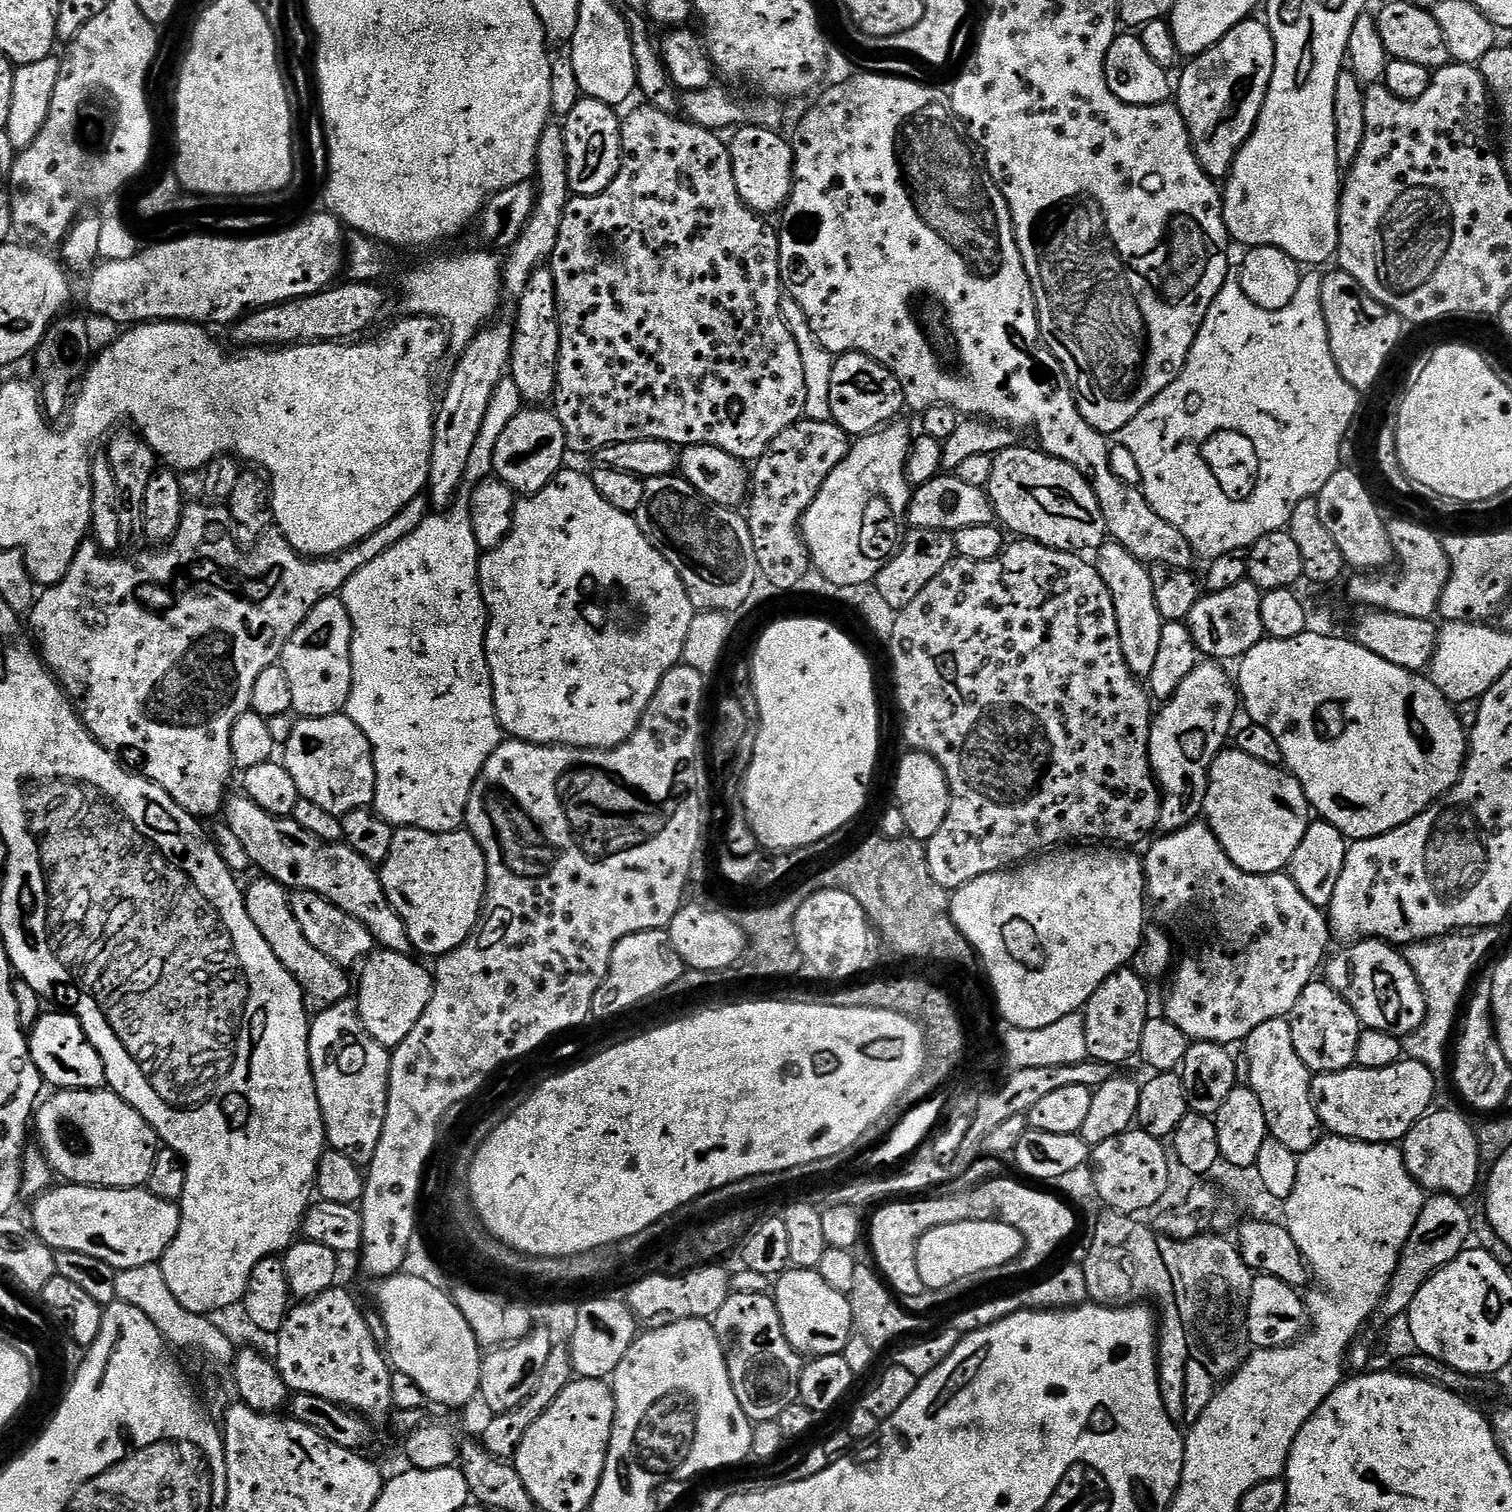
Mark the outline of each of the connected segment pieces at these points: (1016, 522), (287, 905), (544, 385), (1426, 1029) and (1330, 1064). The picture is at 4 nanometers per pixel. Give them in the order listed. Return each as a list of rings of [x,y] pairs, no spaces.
[[[1020,447],[1007,448],[992,457],[990,482],[986,491],[988,497],[992,499],[995,519],[1009,533],[1012,531],[1013,537],[1034,540],[1042,546],[1053,548],[1059,552],[1080,554],[1085,551],[1083,548],[1099,549],[1108,536],[1108,527],[1102,518],[1096,491],[1093,490],[1089,477],[1085,473],[1079,472],[1074,466],[1049,456],[1043,450],[1037,450],[1035,447],[1033,447],[1034,449]]]
[[[259,879],[246,888],[244,905],[250,914],[250,922],[254,922],[258,934],[262,934],[262,938],[266,940],[278,962],[300,983],[300,988],[309,1001],[317,1000],[320,1006],[327,1006],[336,1004],[340,1000],[349,999],[349,973],[334,962],[330,962],[330,958],[326,958],[326,954],[314,950],[314,946],[310,946],[310,942],[306,942],[306,936],[302,934],[302,928],[298,926],[292,913],[289,889],[274,880]]]
[[[541,266],[534,269],[530,274],[530,282],[526,282],[526,290],[522,290],[515,304],[510,379],[514,386],[518,386],[518,394],[525,405],[544,406],[553,399],[556,391],[556,363],[560,345],[556,287],[551,267]]]
[[[1478,928],[1465,931],[1463,934],[1421,940],[1419,944],[1410,944],[1403,949],[1402,955],[1408,961],[1410,970],[1414,970],[1422,986],[1422,994],[1426,998],[1426,1018],[1422,1026],[1418,1026],[1402,1040],[1402,1052],[1407,1059],[1422,1062],[1422,1066],[1437,1074],[1443,1073],[1443,1068],[1445,1071],[1450,1060],[1454,1029],[1457,1027],[1466,993],[1473,983],[1472,975],[1475,974],[1476,967],[1487,958],[1488,951],[1495,946],[1496,934],[1496,928]]]
[[[1313,982],[1302,990],[1302,998],[1298,998],[1290,1013],[1290,1023],[1294,1050],[1309,1072],[1341,1072],[1355,1065],[1358,1038],[1362,1031],[1360,1019],[1348,1001],[1343,1000],[1327,982]]]

